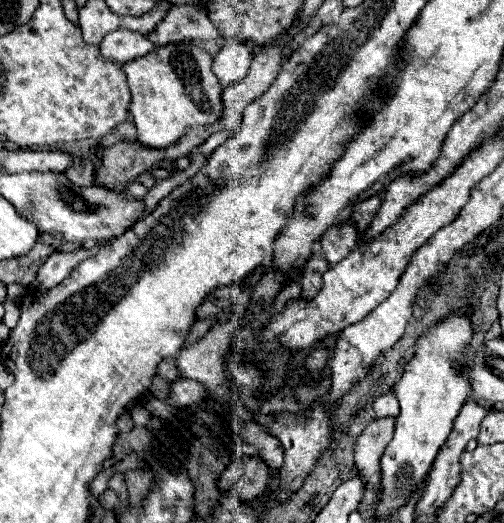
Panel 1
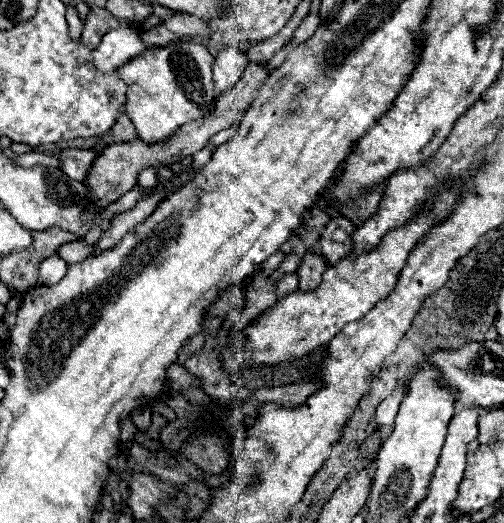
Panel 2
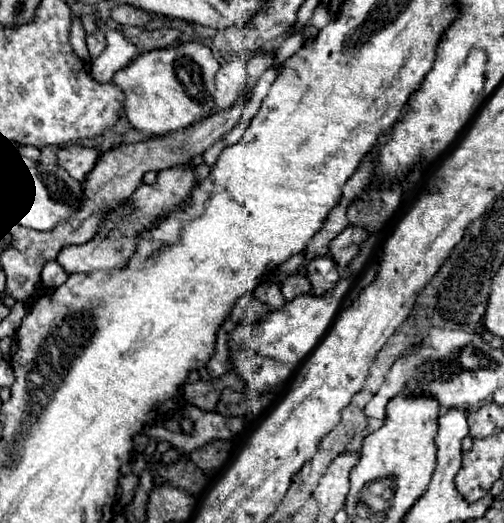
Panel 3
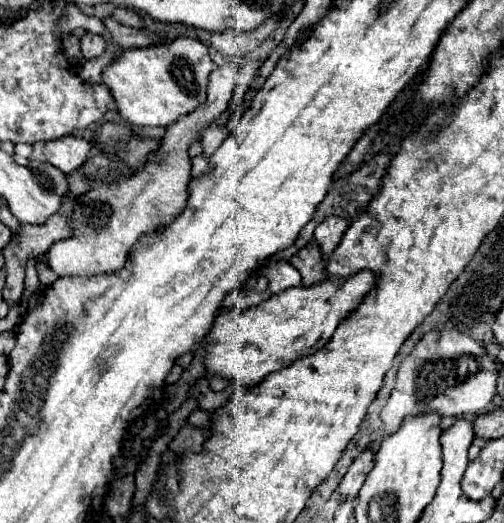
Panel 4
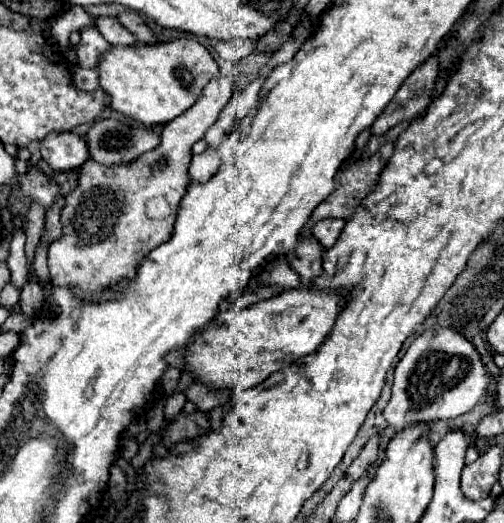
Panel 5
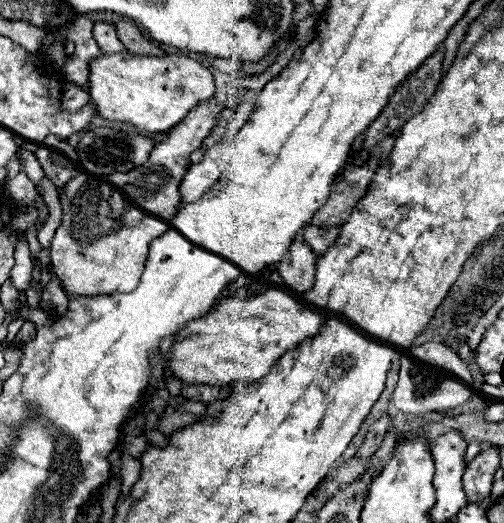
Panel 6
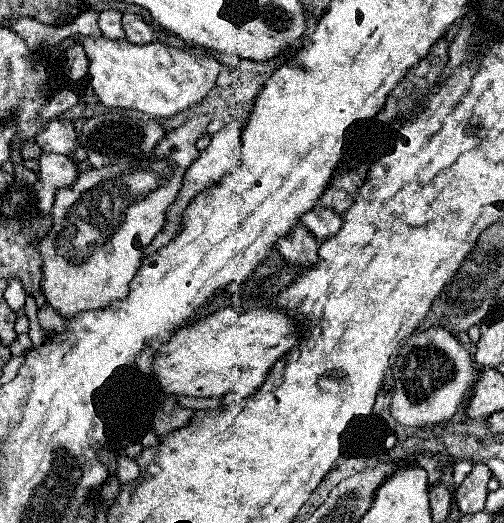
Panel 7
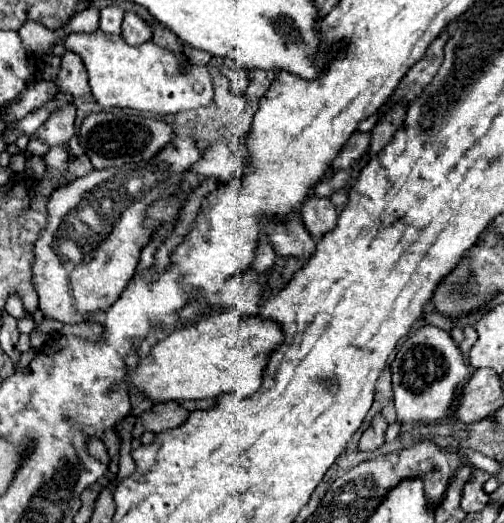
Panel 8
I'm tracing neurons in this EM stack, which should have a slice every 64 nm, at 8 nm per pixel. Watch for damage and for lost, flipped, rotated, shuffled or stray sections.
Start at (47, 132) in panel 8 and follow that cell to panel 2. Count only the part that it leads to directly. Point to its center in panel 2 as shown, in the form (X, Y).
(76, 163)

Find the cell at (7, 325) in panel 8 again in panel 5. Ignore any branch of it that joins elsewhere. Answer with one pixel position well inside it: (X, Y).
(9, 298)

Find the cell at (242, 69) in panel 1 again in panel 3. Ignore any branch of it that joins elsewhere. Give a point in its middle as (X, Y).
(233, 74)

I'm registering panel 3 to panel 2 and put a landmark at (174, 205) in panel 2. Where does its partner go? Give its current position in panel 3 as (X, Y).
(181, 210)

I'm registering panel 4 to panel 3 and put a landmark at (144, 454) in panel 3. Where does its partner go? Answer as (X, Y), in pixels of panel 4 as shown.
(133, 447)

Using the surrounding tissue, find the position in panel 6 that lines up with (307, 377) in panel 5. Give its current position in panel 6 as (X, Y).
(313, 363)

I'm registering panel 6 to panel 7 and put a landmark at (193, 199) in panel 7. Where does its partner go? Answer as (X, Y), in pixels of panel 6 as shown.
(188, 209)

